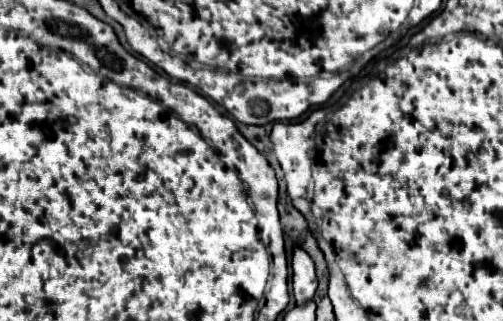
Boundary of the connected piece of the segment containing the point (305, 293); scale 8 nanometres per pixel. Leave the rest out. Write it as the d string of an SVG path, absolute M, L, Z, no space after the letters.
M294 247L294 255L292 255L292 281L294 281L294 297L298 305L304 305L314 299L318 287L314 263L310 255L304 253L300 247Z

